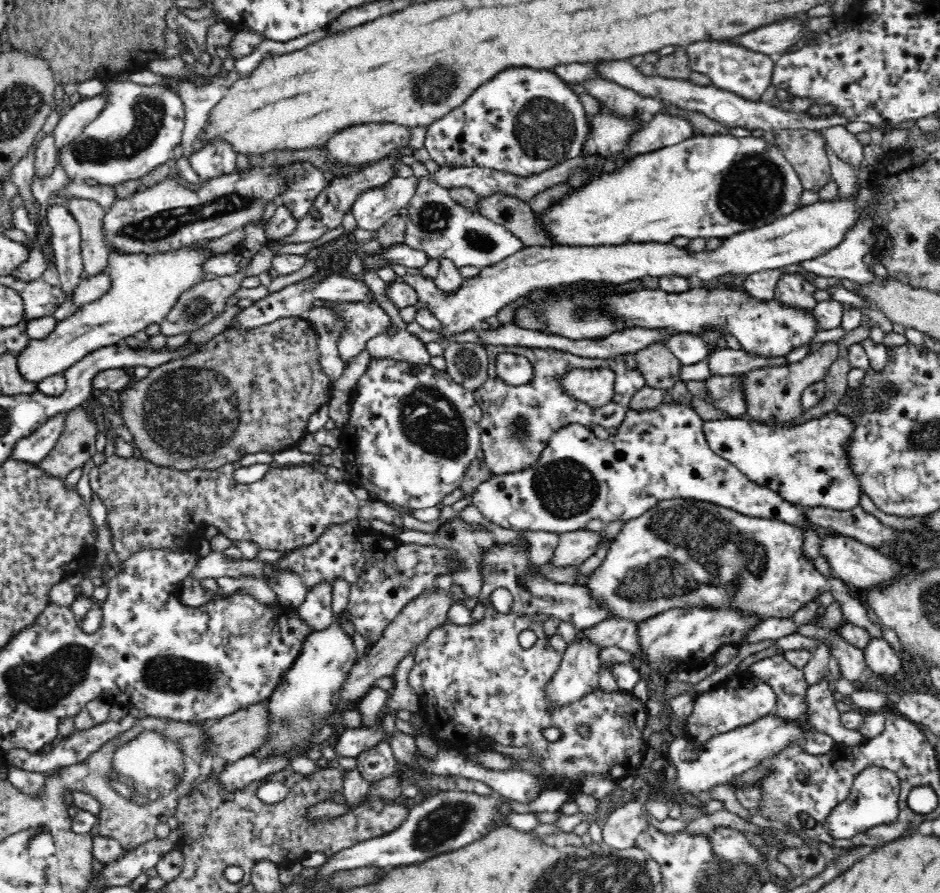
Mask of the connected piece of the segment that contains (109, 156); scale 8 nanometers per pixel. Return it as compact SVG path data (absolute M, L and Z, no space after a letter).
M124 74L103 80L101 111L59 155L72 180L90 178L109 185L138 180L168 162L180 145L186 107L173 86L164 82L139 84L129 78L116 80L120 76Z

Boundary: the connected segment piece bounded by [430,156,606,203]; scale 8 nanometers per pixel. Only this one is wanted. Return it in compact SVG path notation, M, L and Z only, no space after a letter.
M599 156L596 158L570 158L570 160L565 160L564 162L558 163L551 169L546 169L544 172L539 172L530 176L520 176L518 174L504 172L495 168L486 167L462 167L462 168L452 168L446 164L440 165L440 169L434 172L432 177L438 181L444 188L469 188L474 191L481 198L490 198L490 194L504 194L508 196L513 196L522 202L529 203L530 199L540 192L544 192L546 188L552 188L556 184L561 184L567 179L567 176L578 169L592 169L598 165L598 167L604 167L606 162L603 162Z

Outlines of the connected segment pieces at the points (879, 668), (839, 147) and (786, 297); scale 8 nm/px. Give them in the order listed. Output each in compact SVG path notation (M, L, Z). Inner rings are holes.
M871 638L864 648L867 665L874 674L898 680L900 668L902 668L902 657L883 638Z
M834 126L822 131L830 148L842 161L860 167L864 160L864 145L860 144L858 137L850 133L843 126Z
M782 273L776 285L775 301L780 306L810 314L818 304L814 298L816 289L816 286L810 280L806 280L802 274Z

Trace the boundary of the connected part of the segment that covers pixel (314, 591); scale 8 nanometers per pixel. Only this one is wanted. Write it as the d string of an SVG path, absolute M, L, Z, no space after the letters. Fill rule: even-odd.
M320 584L310 588L306 600L295 609L300 620L312 631L326 630L334 623L332 610L332 584Z

